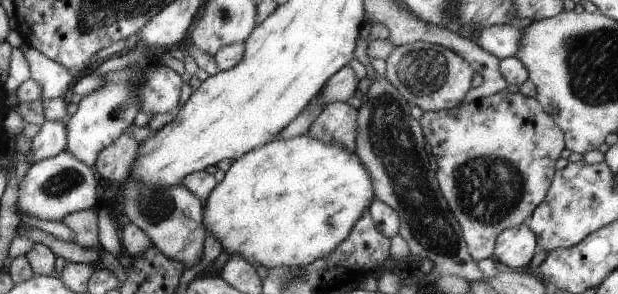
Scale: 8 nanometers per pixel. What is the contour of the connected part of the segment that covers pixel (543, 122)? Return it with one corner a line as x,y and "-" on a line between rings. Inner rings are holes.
507,89
500,90
488,98
481,98
470,104
461,103
459,107
452,108
451,110
440,111
424,111
424,114
420,116
420,125
423,129
425,140
430,143
433,148
433,153
436,156
438,162
438,168
435,172
441,194
446,198
447,204
454,214
456,221
460,224
463,231
463,238
467,243
468,253
474,261
480,261
482,259
490,259
495,251
495,244
498,242
498,237
508,228
512,226
518,226
518,224
525,223
531,218
536,208
543,203
546,199
548,188
554,174
556,174
556,160
560,157
560,152
564,150
564,132
556,125
556,120
543,108
543,105
536,98
527,98
520,92
512,94

